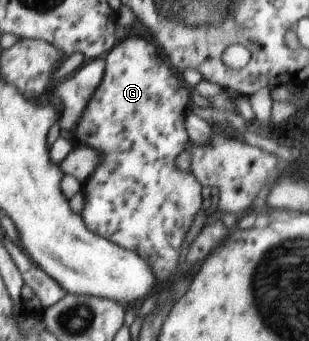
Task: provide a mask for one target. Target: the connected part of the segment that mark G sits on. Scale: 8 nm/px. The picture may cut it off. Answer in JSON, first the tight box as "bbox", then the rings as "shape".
{"bbox":[73,28,201,283],"shape":[[[138,28],[132,29],[107,53],[103,78],[83,108],[77,126],[73,128],[73,142],[93,146],[93,150],[101,154],[99,164],[81,185],[81,216],[87,220],[87,228],[91,228],[91,232],[99,232],[99,236],[107,236],[107,240],[127,248],[129,252],[138,253],[150,263],[151,272],[160,283],[171,278],[171,274],[177,270],[179,246],[183,244],[195,212],[201,208],[201,186],[189,172],[181,172],[175,166],[175,156],[187,144],[183,108],[189,99],[189,90],[185,90],[169,72],[169,66],[157,56],[155,46],[143,38],[137,38],[138,34]]]}

